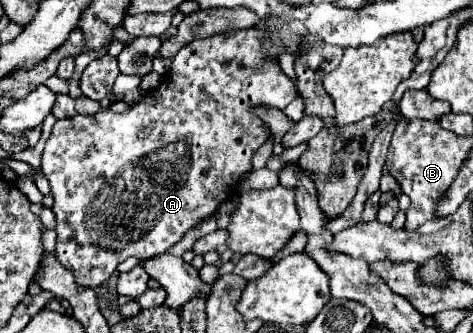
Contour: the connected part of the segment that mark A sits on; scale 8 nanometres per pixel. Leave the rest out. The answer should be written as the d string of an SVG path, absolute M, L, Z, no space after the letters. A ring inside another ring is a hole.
M257 27L241 29L241 31L225 31L221 35L211 35L211 37L205 37L205 39L193 39L177 51L177 55L171 61L171 69L163 77L161 85L157 89L145 93L145 97L139 103L131 105L127 113L117 115L111 109L103 109L103 111L99 111L97 115L91 115L91 117L77 115L77 119L61 119L53 125L53 133L51 133L51 137L45 145L45 151L43 151L41 171L47 177L47 181L51 183L51 193L53 193L53 199L55 199L53 213L57 215L57 229L55 229L57 231L57 259L63 267L73 271L73 275L75 275L77 283L81 283L81 287L99 287L103 281L107 281L115 273L117 265L121 261L125 261L127 257L149 259L157 253L167 251L177 241L181 241L183 235L191 227L195 227L203 219L215 215L219 205L237 197L237 187L239 187L241 177L253 169L251 167L253 153L271 135L267 123L257 113L253 113L251 109L257 109L257 107L285 109L297 97L295 81L289 75L285 75L285 71L281 69L277 59L267 55L267 51L269 51L267 43L269 43L269 39L267 39L265 31L263 29L259 31Z

